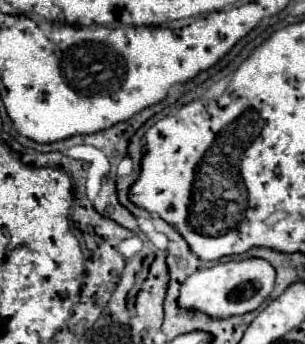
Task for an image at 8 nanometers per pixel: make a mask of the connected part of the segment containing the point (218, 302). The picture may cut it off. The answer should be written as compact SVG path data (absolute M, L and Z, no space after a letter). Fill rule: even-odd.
M264 258L230 260L226 264L216 264L212 268L196 270L180 288L180 306L200 310L212 318L226 318L234 314L246 314L256 310L272 292L276 282L274 266Z

